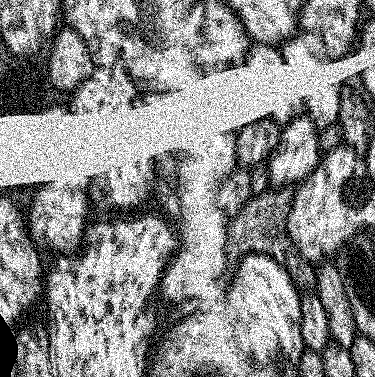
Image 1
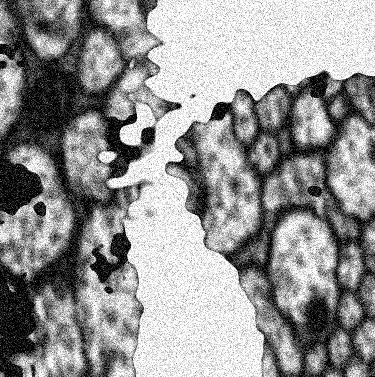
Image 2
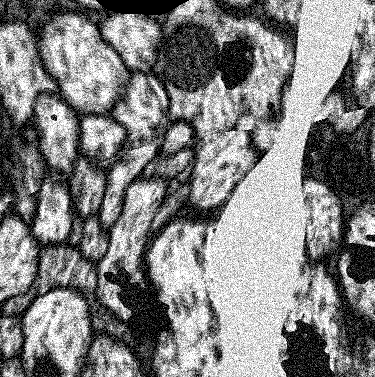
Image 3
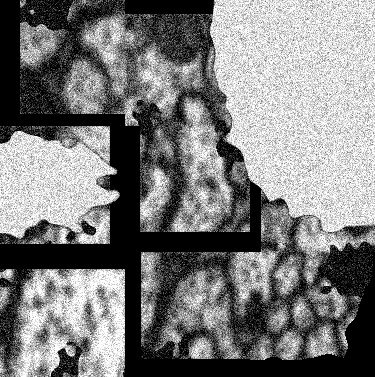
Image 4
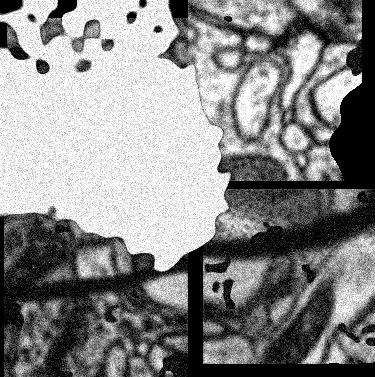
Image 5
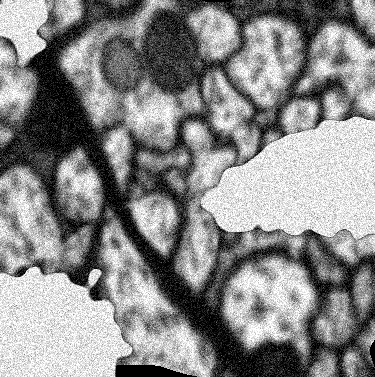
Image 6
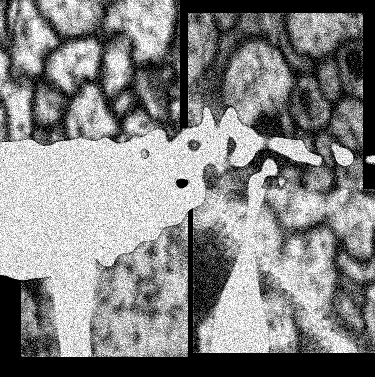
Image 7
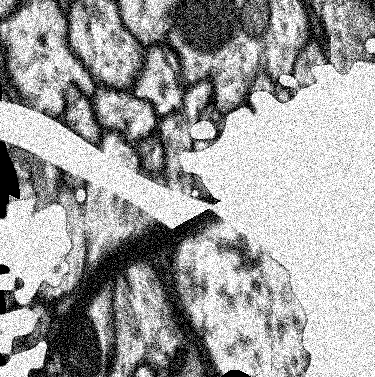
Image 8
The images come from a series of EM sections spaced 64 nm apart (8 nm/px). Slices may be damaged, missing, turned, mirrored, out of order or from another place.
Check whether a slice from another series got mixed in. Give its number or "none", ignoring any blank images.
5

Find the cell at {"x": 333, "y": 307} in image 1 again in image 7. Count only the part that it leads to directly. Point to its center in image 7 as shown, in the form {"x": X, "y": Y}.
{"x": 327, "y": 71}

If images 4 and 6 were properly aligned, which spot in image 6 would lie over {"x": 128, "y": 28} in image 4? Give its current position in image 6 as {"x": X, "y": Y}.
{"x": 124, "y": 18}

